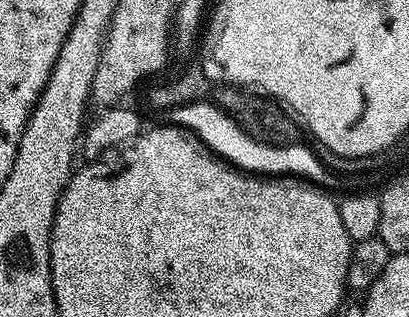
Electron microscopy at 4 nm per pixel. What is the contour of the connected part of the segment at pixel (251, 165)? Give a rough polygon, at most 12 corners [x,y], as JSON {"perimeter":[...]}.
{"perimeter":[[169,110],[235,169],[293,175],[330,187],[335,174],[310,149],[266,149],[242,137],[222,113]]}

